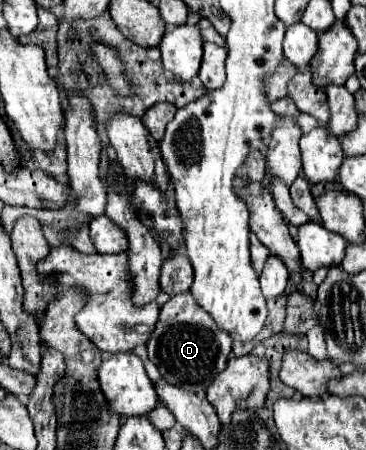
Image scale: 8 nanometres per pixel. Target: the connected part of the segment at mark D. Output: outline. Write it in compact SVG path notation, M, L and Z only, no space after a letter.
M187 293L175 295L163 303L155 331L147 341L147 353L149 361L159 369L167 383L199 393L205 391L209 383L227 367L231 343L231 335L217 327L215 319L211 319L211 315L197 305L191 293Z

